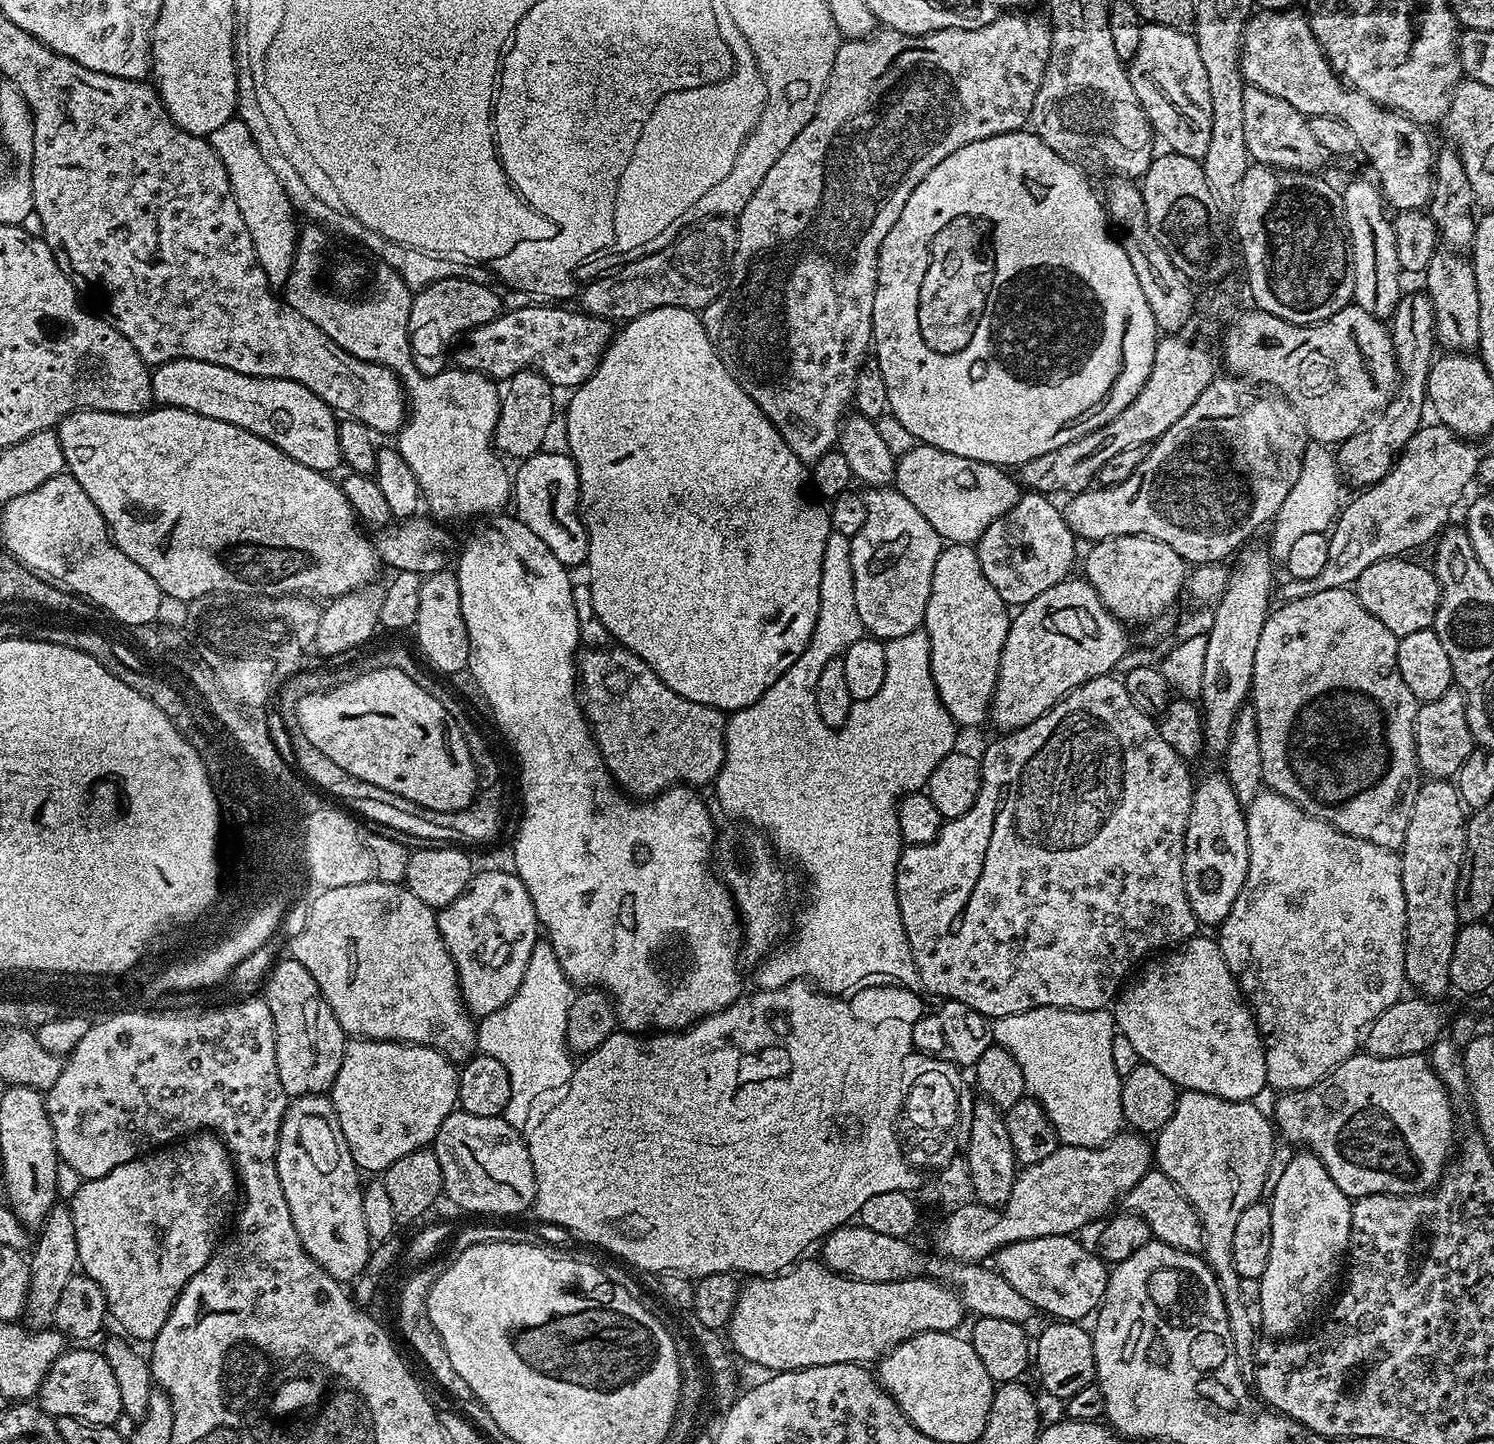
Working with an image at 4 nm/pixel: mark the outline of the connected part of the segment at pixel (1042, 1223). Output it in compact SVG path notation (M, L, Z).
M1120 1132L1100 1148L1070 1147L1057 1145L1054 1153L1037 1164L1019 1169L1013 1189L1002 1208L1004 1216L996 1216L991 1223L996 1228L1068 1228L1073 1234L1102 1215L1112 1203L1119 1201L1149 1172L1154 1160L1151 1143L1143 1135Z

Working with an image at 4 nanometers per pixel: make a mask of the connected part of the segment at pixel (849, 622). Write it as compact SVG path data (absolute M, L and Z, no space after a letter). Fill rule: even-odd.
M832 531L826 538L826 550L822 554L822 586L818 590L818 622L814 622L814 634L810 638L806 650L802 650L798 662L794 662L794 666L790 666L790 670L786 670L786 674L782 674L782 678L778 678L778 682L774 682L774 686L770 686L770 690L766 690L766 694L762 694L762 698L758 698L758 702L740 708L727 717L724 725L724 765L715 778L714 789L716 788L716 796L720 799L722 811L737 816L740 819L737 821L763 833L781 857L789 856L790 859L797 860L801 870L808 875L808 880L812 883L812 889L808 892L812 904L806 905L804 913L801 916L799 913L798 919L795 921L796 941L793 942L792 949L789 952L777 951L775 954L769 955L759 965L761 968L756 980L760 983L757 985L761 989L781 988L792 980L807 977L821 992L848 994L873 978L883 978L885 981L899 984L901 988L908 988L912 992L919 993L921 987L918 970L912 957L910 942L906 938L906 930L902 926L902 914L898 910L898 898L896 897L896 871L902 851L897 806L901 797L906 793L921 791L927 785L930 774L937 768L938 763L942 762L942 758L946 758L954 751L957 745L955 742L958 726L950 718L950 714L938 698L930 670L930 642L928 635L923 630L902 634L902 638L894 638L884 644L885 677L882 678L882 688L878 690L878 694L874 694L874 698L855 701L844 725L834 731L826 726L826 722L822 722L816 705L818 674L822 674L822 666L826 666L826 662L837 659L855 640L859 640L865 635L862 618L858 618L858 605L854 603L854 570L850 566L851 545L849 537L837 532Z

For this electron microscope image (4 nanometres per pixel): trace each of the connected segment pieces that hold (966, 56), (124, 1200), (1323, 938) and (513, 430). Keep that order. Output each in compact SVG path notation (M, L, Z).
M1032 10L1005 12L1005 14L999 16L996 21L990 22L989 25L982 26L981 29L962 30L961 28L940 28L937 32L927 32L925 36L911 36L905 32L895 32L892 28L884 28L883 30L873 32L871 36L865 36L862 40L844 40L843 43L841 43L838 54L834 58L834 66L830 70L830 78L826 82L824 93L820 96L816 112L810 118L810 122L806 122L802 134L798 134L798 138L794 138L794 142L790 142L790 146L786 146L786 150L782 150L782 158L778 158L778 162L774 162L774 166L770 166L770 171L766 174L766 178L762 178L762 186L758 186L758 190L754 190L753 196L738 213L738 219L735 221L736 253L732 259L732 274L728 277L728 287L725 288L723 294L721 294L717 300L710 302L702 309L704 329L710 338L710 342L714 346L714 350L720 355L724 365L731 370L732 377L746 390L746 394L750 394L750 398L754 398L754 402L760 407L761 412L764 412L772 420L776 429L782 434L786 446L790 446L790 450L794 450L794 454L799 460L805 462L817 460L818 458L822 458L822 454L833 451L833 449L837 447L840 439L841 423L845 419L846 413L849 411L847 408L850 408L852 404L854 382L858 378L860 368L869 355L870 349L873 347L872 315L874 314L876 267L878 266L878 258L880 257L880 247L886 238L886 234L890 234L890 226L894 226L894 222L898 222L898 214L902 214L902 206L906 206L906 202L910 198L910 194L914 194L918 182L922 182L922 178L926 178L926 174L930 174L930 170L934 170L934 166L938 166L938 162L942 162L942 158L950 158L950 154L954 154L954 150L958 150L970 142L978 142L982 138L990 138L998 134L1006 134L1007 132L1019 132L1029 123L1032 115L1032 107L1034 106L1034 98L1038 94L1040 83L1044 77L1044 71L1046 70L1046 62L1050 58L1051 45L1051 23L1049 23L1045 17L1043 20L1042 17L1035 16Z
M200 1130L195 1134L185 1135L179 1142L161 1146L138 1157L136 1160L112 1168L110 1174L106 1174L102 1178L83 1181L83 1184L70 1201L74 1233L77 1238L79 1267L82 1269L83 1275L88 1276L94 1282L98 1282L98 1286L108 1303L108 1316L111 1319L116 1319L129 1332L124 1331L133 1341L145 1340L145 1342L151 1342L156 1339L156 1336L162 1330L162 1326L166 1326L166 1318L170 1314L174 1302L179 1298L181 1290L186 1286L186 1282L190 1282L190 1278L194 1278L194 1274L198 1274L198 1270L202 1270L202 1266L206 1266L206 1262L210 1262L210 1258L216 1253L222 1240L220 1227L228 1219L228 1223L233 1219L234 1205L237 1200L238 1181L233 1157L228 1155L228 1148L224 1145L224 1141L208 1130Z
M1296 804L1292 808L1292 816L1288 816L1288 820L1284 820L1284 816L1268 816L1268 820L1264 820L1264 824L1268 824L1268 832L1264 832L1264 828L1260 828L1260 832L1256 832L1256 828L1252 828L1252 842L1248 845L1250 850L1250 858L1248 859L1248 873L1246 874L1246 882L1242 886L1242 890L1238 894L1238 898L1234 898L1234 906L1230 910L1230 914L1226 914L1226 918L1218 926L1218 943L1222 950L1222 958L1226 962L1226 966L1230 970L1230 974L1240 985L1240 991L1244 994L1244 999L1249 1008L1252 1009L1252 1015L1256 1018L1256 1028L1260 1032L1260 1040L1264 1044L1264 1057L1266 1058L1266 1074L1268 1075L1267 1087L1269 1089L1276 1088L1277 1093L1281 1092L1297 1092L1303 1088L1314 1086L1323 1076L1328 1076L1337 1068L1344 1060L1349 1060L1352 1056L1357 1055L1358 1049L1362 1044L1362 1037L1368 1030L1369 1024L1373 1024L1378 1018L1378 1014L1382 1014L1390 1006L1394 1006L1405 995L1406 981L1404 978L1404 931L1406 930L1406 898L1402 890L1402 874L1400 873L1400 857L1393 849L1383 848L1374 842L1366 842L1362 838L1354 838L1350 834L1346 834L1342 830L1338 830L1334 826L1330 826L1325 820L1319 820L1308 813L1301 810Z
M521 370L506 381L500 398L500 413L494 437L495 451L501 457L519 462L527 460L545 447L544 439L552 424L552 392L554 393L554 386L540 372Z

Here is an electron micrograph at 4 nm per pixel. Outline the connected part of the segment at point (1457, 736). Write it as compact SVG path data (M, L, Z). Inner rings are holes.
M1453 686L1442 698L1423 701L1416 709L1416 766L1425 777L1447 780L1470 758L1474 741L1466 722L1464 694Z

